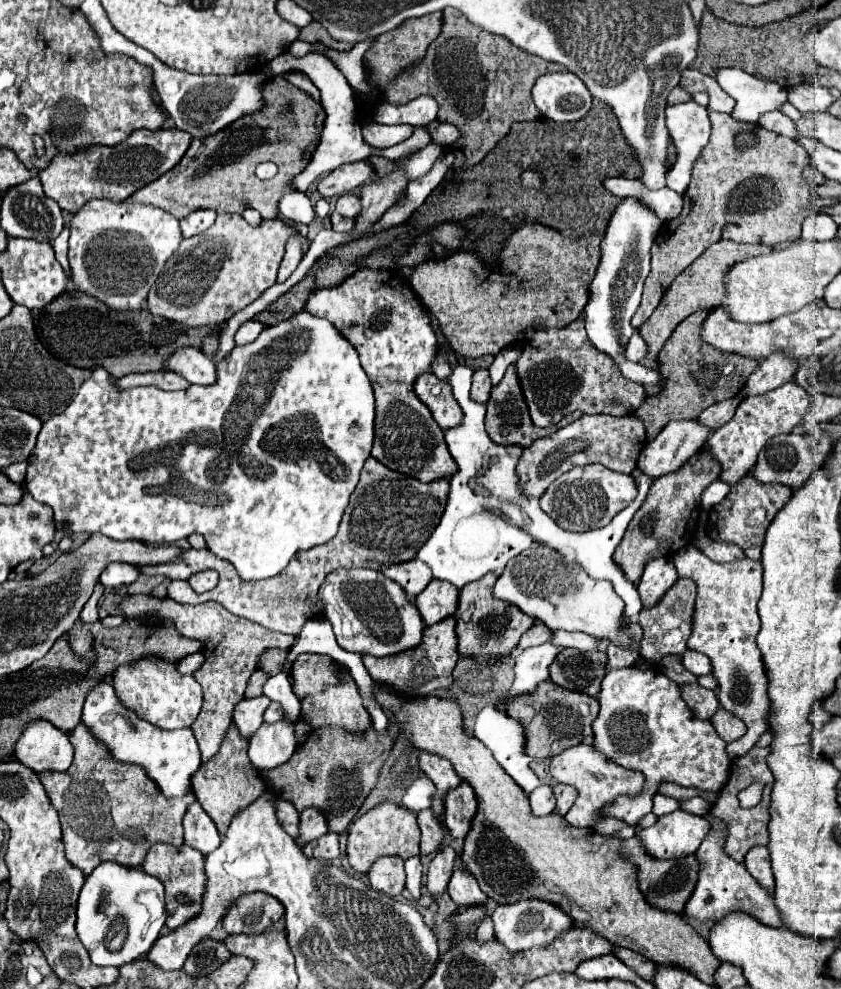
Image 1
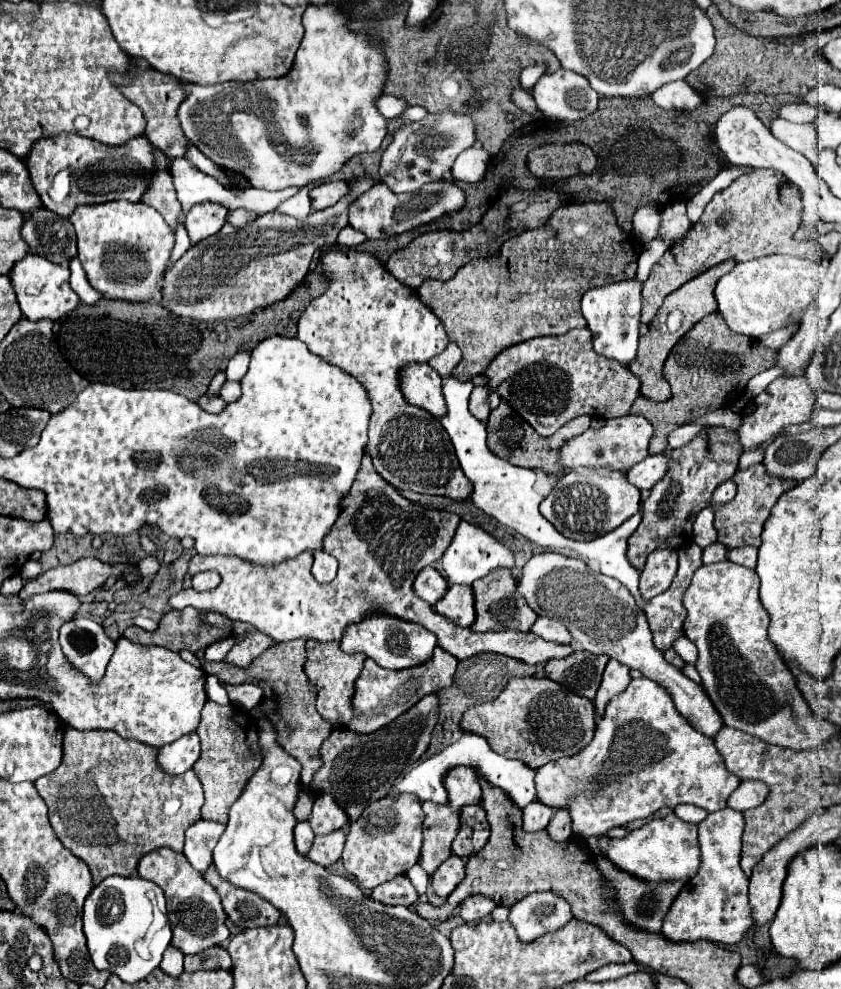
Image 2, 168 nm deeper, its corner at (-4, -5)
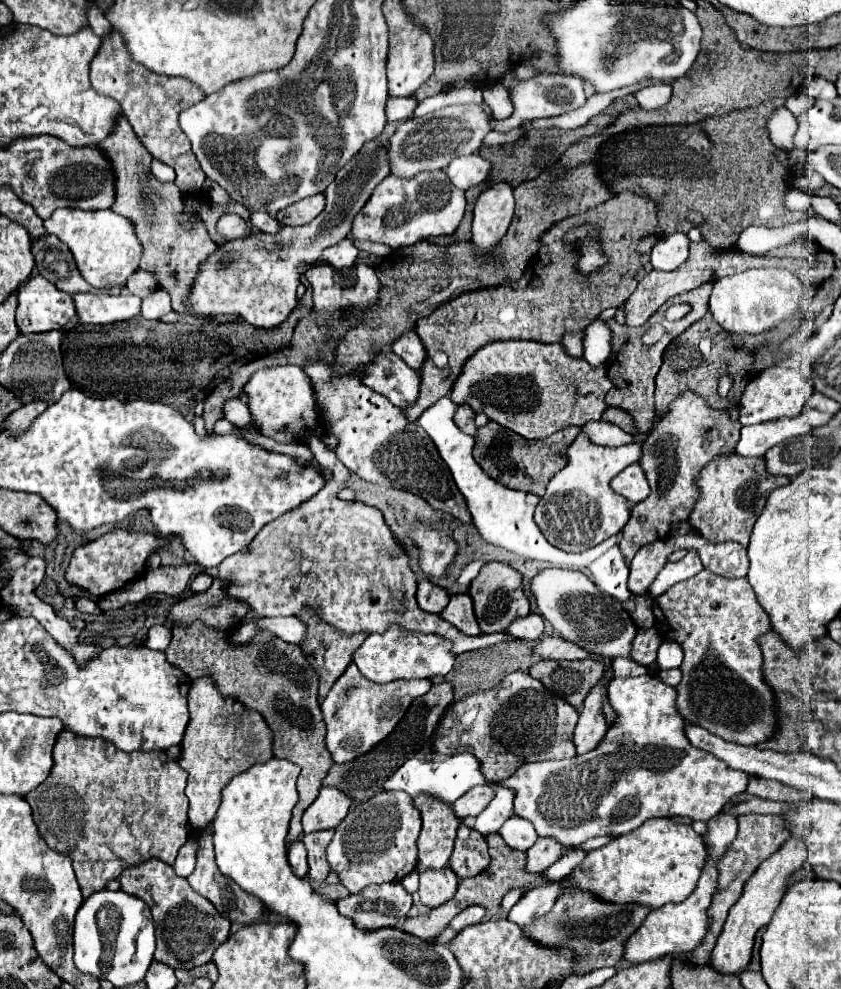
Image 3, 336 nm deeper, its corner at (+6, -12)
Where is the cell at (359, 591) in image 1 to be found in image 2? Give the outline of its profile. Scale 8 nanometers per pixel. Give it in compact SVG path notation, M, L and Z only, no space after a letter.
M379 613L363 617L361 623L347 625L341 639L341 649L345 653L365 653L385 669L407 669L423 661L429 661L435 647L437 647L437 637L431 631L423 629L423 625L415 625L411 621L399 621L399 617L379 617Z

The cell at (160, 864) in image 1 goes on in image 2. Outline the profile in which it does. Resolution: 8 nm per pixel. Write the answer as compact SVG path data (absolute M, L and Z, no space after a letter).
M165 847L151 851L139 861L137 871L139 877L157 883L167 897L167 915L173 931L173 947L181 949L185 955L193 955L201 953L211 945L219 945L229 937L229 929L225 925L227 915L223 911L217 891L205 881L205 877L197 869L191 867L183 853L175 853Z

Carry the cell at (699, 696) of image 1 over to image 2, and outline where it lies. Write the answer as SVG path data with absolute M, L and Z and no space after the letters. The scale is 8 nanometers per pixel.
M539 553L525 563L521 577L517 579L515 593L523 595L527 605L537 615L551 617L563 623L581 649L595 655L613 657L631 669L639 669L647 679L667 689L677 711L699 733L715 737L715 733L723 727L723 719L719 717L719 711L711 705L705 689L685 677L677 667L669 665L663 659L663 653L655 649L645 613L637 607L629 591L613 577L591 571L581 559L571 559L561 553Z

